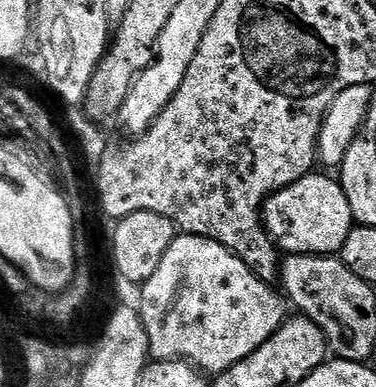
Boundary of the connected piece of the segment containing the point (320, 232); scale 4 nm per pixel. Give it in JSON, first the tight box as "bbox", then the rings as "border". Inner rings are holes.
{"bbox":[265,172,355,254],"border":[[[320,172],[309,173],[303,179],[288,185],[286,189],[280,189],[265,203],[265,230],[282,254],[340,254],[343,243],[347,243],[347,235],[355,228],[351,203],[347,203],[347,195],[340,180],[336,176]]]}

